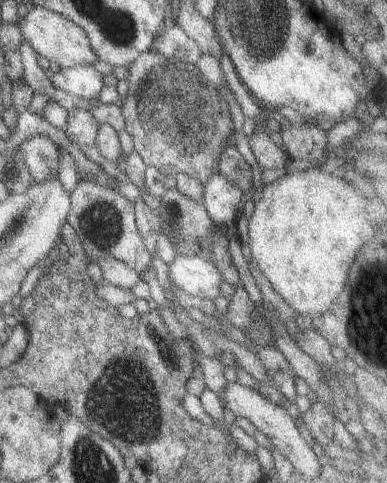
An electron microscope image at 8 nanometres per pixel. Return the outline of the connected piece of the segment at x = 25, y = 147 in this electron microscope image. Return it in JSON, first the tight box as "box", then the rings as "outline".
{"box":[18,136,58,182],"outline":[[[28,136],[18,145],[18,154],[31,180],[40,182],[44,178],[57,175],[58,147],[46,136]]]}

